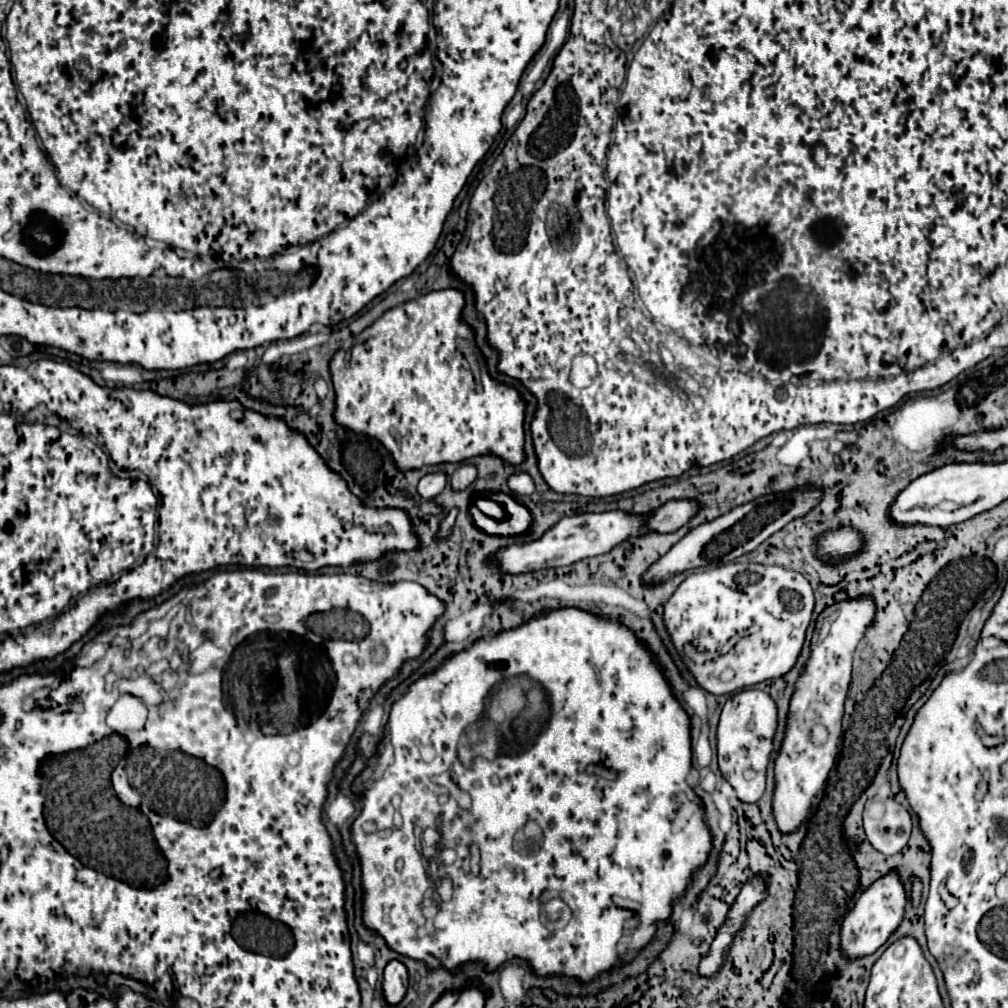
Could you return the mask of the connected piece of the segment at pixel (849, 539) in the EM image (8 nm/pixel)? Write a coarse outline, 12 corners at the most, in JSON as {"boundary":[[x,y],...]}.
{"boundary":[[851,525],[819,535],[817,559],[845,563],[865,551],[865,537]]}

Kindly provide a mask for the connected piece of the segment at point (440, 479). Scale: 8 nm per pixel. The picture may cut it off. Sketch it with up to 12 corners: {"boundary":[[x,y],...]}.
{"boundary":[[427,473],[419,481],[421,497],[437,497],[447,485],[447,475]]}

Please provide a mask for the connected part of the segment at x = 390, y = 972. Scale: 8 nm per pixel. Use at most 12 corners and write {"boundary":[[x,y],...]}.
{"boundary":[[399,961],[385,967],[383,997],[389,1007],[407,993],[407,969]]}

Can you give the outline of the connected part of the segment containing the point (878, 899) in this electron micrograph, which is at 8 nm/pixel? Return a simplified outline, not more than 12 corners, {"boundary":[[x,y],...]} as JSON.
{"boundary":[[893,869],[873,881],[841,925],[847,961],[883,947],[909,905]]}

